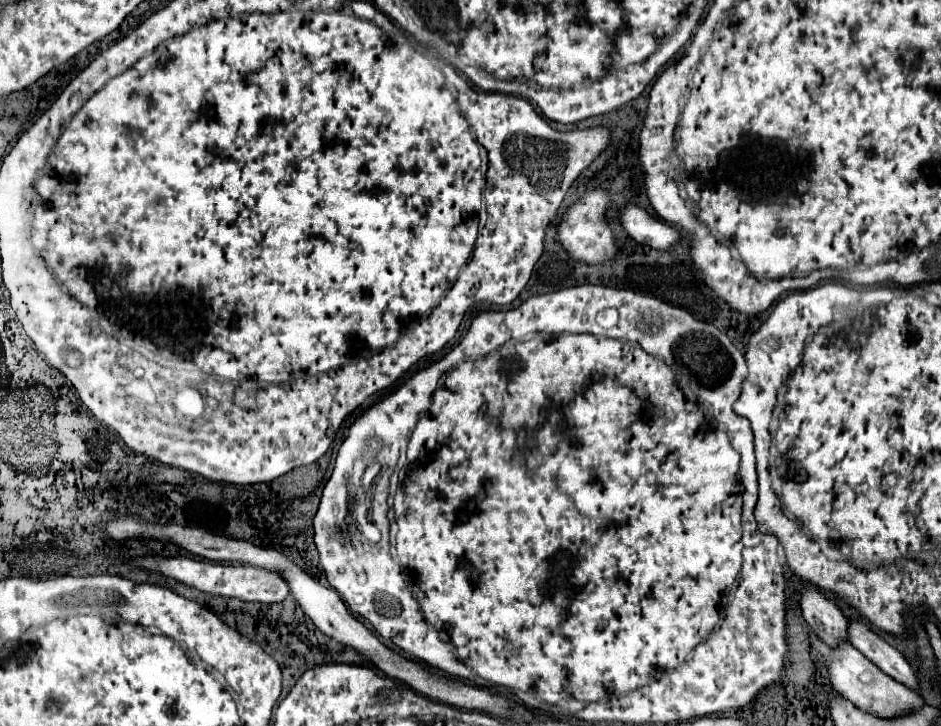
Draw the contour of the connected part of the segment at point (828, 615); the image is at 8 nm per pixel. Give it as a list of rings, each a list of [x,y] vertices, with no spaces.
[[[809,588],[801,596],[801,610],[803,618],[811,626],[811,630],[831,648],[837,648],[841,642],[847,640],[847,626],[843,612],[837,608],[833,600],[821,594],[815,588]]]

